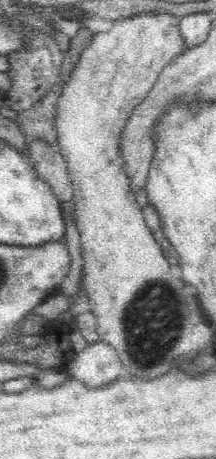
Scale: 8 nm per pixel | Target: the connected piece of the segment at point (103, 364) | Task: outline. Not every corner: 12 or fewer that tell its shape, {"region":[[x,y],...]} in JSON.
{"region":[[89,343],[64,369],[92,388],[123,371],[114,348]]}

